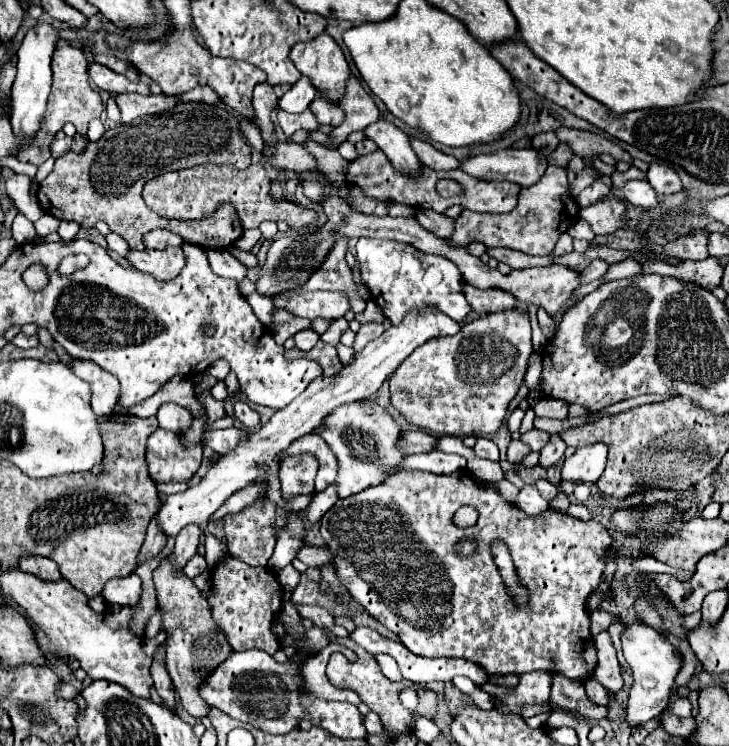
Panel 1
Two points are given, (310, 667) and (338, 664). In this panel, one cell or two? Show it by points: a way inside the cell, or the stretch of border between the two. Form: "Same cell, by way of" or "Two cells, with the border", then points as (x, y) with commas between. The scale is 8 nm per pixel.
Two cells, with the border (341, 643), (357, 653), (357, 661), (349, 661), (341, 653), (332, 654), (326, 669), (327, 678), (331, 684), (339, 688), (353, 689), (360, 698)

